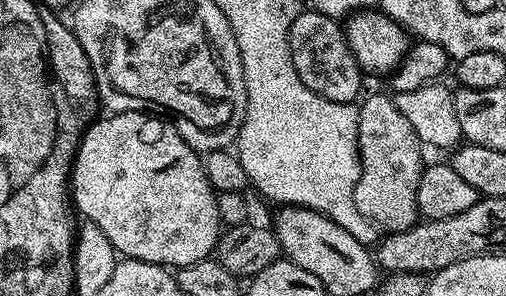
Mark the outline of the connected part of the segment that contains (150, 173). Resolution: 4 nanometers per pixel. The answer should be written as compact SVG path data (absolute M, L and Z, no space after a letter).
M121 110L109 113L107 116L109 118L97 117L85 131L80 141L80 148L76 151L76 157L70 167L70 198L75 209L81 215L84 213L83 217L87 221L98 224L98 228L102 228L102 232L106 232L113 248L124 258L137 258L138 260L153 262L159 266L179 268L209 257L217 249L217 242L220 241L222 235L222 223L216 203L218 194L208 182L201 155L193 150L190 144L186 144L186 140L182 140L182 136L176 131L175 126L163 117L143 110Z

